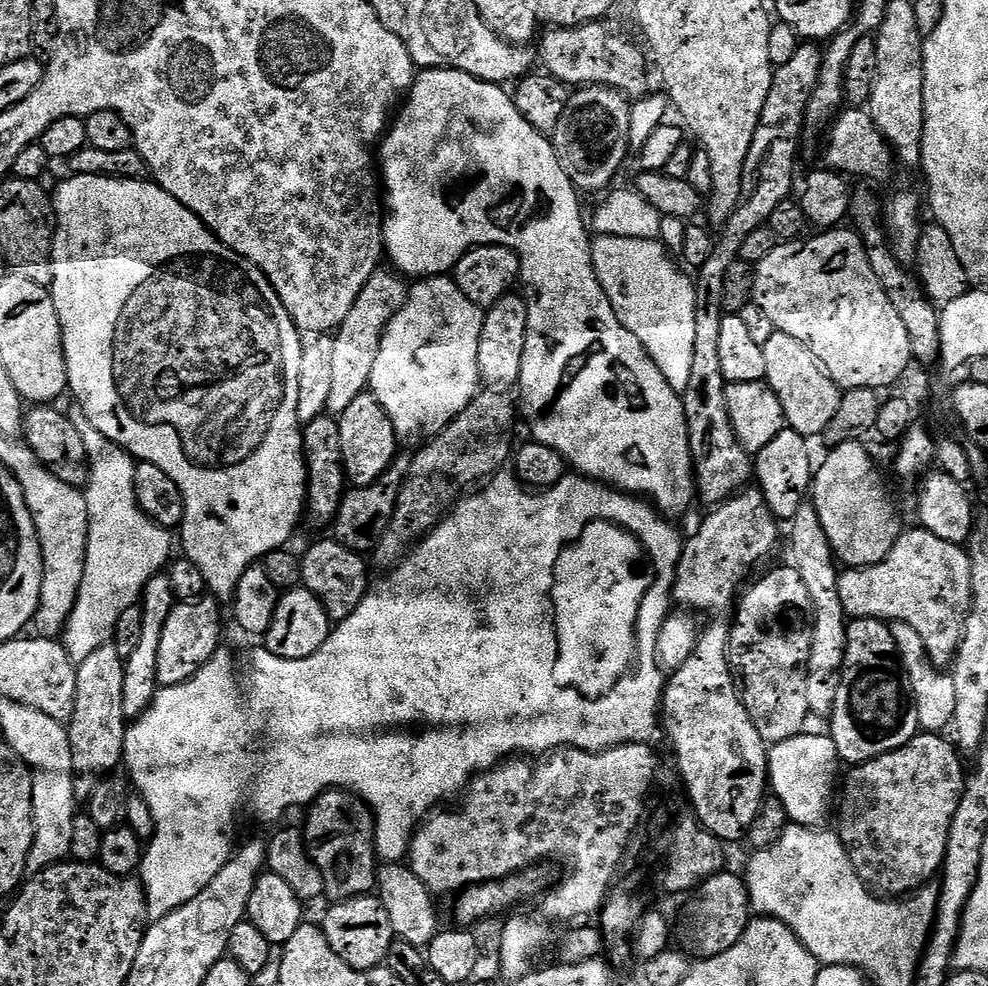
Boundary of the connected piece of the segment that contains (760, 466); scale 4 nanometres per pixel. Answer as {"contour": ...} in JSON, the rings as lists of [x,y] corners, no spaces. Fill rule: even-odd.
{"contour":[[[785,427],[778,438],[773,438],[754,456],[754,480],[766,506],[780,522],[791,522],[809,499],[814,479],[814,460],[808,449],[809,441],[790,427]]]}

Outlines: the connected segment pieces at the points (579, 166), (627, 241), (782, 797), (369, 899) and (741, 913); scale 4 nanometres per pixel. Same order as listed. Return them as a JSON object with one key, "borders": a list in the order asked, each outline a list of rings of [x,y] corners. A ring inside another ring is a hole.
{"borders":[[[[589,84],[575,89],[568,97],[566,110],[558,120],[558,126],[551,132],[552,149],[556,151],[562,170],[572,179],[577,189],[596,192],[599,188],[607,189],[620,172],[624,159],[630,155],[630,118],[632,104],[629,97],[616,88],[607,88],[601,84]]],[[[597,235],[591,241],[592,265],[598,274],[598,282],[614,306],[614,314],[642,342],[648,351],[648,357],[655,362],[658,370],[670,382],[675,392],[683,393],[690,383],[690,370],[694,363],[694,310],[696,309],[696,285],[693,277],[683,276],[671,260],[670,252],[659,239],[643,240],[642,238],[622,238]]],[[[801,734],[790,738],[786,742],[778,742],[768,748],[768,778],[770,781],[771,791],[782,802],[782,806],[786,810],[789,821],[794,824],[801,824],[804,828],[819,829],[820,824],[828,816],[828,811],[833,811],[834,796],[832,800],[832,791],[837,791],[838,777],[841,775],[842,761],[838,750],[834,746],[831,735],[824,736],[808,736],[809,734]]],[[[374,894],[356,896],[354,899],[337,901],[330,907],[320,924],[330,948],[352,969],[379,967],[387,959],[389,948],[396,939],[390,916],[380,898]]],[[[722,870],[715,875],[711,876],[710,879],[707,880],[704,884],[700,885],[698,889],[695,891],[695,894],[690,898],[692,899],[685,912],[684,912],[684,918],[682,920],[682,932],[678,934],[678,940],[680,936],[680,942],[682,945],[681,949],[687,954],[687,955],[694,955],[693,953],[698,954],[697,957],[708,959],[710,957],[717,957],[718,954],[725,953],[726,950],[730,950],[731,946],[734,946],[735,942],[738,942],[738,939],[741,938],[742,934],[745,933],[745,928],[748,925],[749,921],[752,919],[752,911],[751,911],[751,904],[749,902],[749,892],[748,892],[748,885],[747,881],[740,875],[740,877],[732,872],[728,872],[729,870]]]]}

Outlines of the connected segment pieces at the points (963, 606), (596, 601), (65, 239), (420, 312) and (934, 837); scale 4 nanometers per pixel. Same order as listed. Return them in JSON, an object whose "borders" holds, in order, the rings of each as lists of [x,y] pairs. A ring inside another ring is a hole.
{"borders":[[[[913,526],[912,529],[901,531],[896,539],[896,545],[890,550],[890,554],[882,562],[872,564],[869,568],[848,568],[841,571],[838,582],[838,594],[842,594],[842,606],[844,615],[848,618],[870,618],[871,620],[882,620],[885,622],[906,622],[906,626],[914,626],[922,638],[922,643],[926,645],[926,654],[935,662],[937,668],[947,669],[955,661],[956,652],[960,648],[960,640],[964,636],[964,623],[968,617],[968,612],[972,609],[972,558],[971,555],[961,545],[954,542],[946,542],[943,538],[938,538],[930,534],[925,528]]],[[[501,470],[476,491],[465,495],[385,575],[388,576],[385,580],[377,584],[375,581],[374,586],[369,587],[358,610],[354,610],[350,618],[339,621],[326,642],[322,642],[320,649],[310,654],[310,658],[278,658],[260,646],[252,656],[248,677],[245,680],[228,680],[227,651],[221,650],[186,683],[157,689],[150,706],[129,725],[122,762],[135,791],[150,806],[150,814],[154,814],[156,823],[156,833],[147,845],[138,873],[148,896],[148,915],[153,921],[193,900],[227,866],[234,855],[232,843],[236,840],[236,819],[240,816],[240,808],[253,808],[260,820],[280,820],[287,814],[288,808],[296,808],[299,804],[311,805],[322,792],[352,792],[368,805],[376,818],[377,857],[384,862],[400,862],[407,857],[413,832],[433,809],[443,805],[440,803],[451,796],[459,797],[477,774],[489,772],[505,758],[528,754],[524,752],[551,754],[562,748],[605,752],[615,744],[647,741],[655,728],[657,731],[666,673],[656,658],[656,647],[664,620],[670,615],[668,604],[673,603],[672,585],[676,583],[682,536],[668,525],[671,523],[647,499],[637,498],[579,474],[567,474],[550,488],[529,490],[511,471]],[[228,720],[232,720],[232,736],[228,736]]],[[[69,175],[67,179],[68,180],[62,181],[60,189],[54,192],[56,240],[52,244],[52,263],[50,265],[52,284],[50,283],[50,291],[52,301],[54,302],[54,310],[60,319],[60,329],[62,330],[62,338],[64,339],[64,361],[68,363],[68,386],[70,396],[76,399],[73,401],[75,401],[78,407],[86,414],[86,418],[90,418],[90,422],[94,422],[96,429],[102,434],[106,434],[106,438],[110,438],[119,448],[124,449],[129,456],[135,458],[137,461],[158,466],[158,470],[166,470],[166,474],[170,474],[170,478],[174,478],[174,482],[178,486],[178,490],[184,499],[184,523],[181,524],[178,529],[178,536],[180,535],[181,538],[184,539],[183,555],[187,557],[187,559],[192,560],[194,566],[198,566],[198,570],[202,570],[202,574],[208,583],[208,592],[211,593],[217,601],[231,601],[233,597],[235,597],[236,587],[242,578],[242,574],[246,574],[246,570],[253,567],[257,562],[263,561],[265,556],[268,556],[272,552],[281,551],[281,549],[287,545],[284,543],[291,538],[292,531],[294,531],[299,524],[302,524],[302,517],[306,512],[308,471],[304,465],[304,433],[300,419],[298,418],[298,370],[302,367],[302,354],[304,353],[302,333],[300,329],[297,328],[296,323],[290,318],[286,306],[282,306],[282,302],[278,298],[274,286],[264,276],[264,271],[262,271],[257,264],[252,264],[248,261],[245,256],[240,256],[234,250],[230,250],[215,234],[208,231],[208,227],[206,227],[189,208],[182,206],[182,202],[178,202],[169,192],[162,190],[159,184],[149,182],[148,180],[126,180],[114,176]]],[[[451,275],[424,278],[411,285],[408,299],[384,327],[378,362],[374,362],[374,374],[370,374],[371,395],[384,408],[384,415],[399,439],[400,436],[404,440],[415,436],[431,438],[470,406],[482,384],[478,370],[478,338],[482,338],[483,325],[484,312],[462,294]]],[[[918,734],[906,746],[902,746],[890,754],[882,754],[865,764],[857,764],[849,771],[852,773],[848,777],[846,777],[847,775],[843,777],[842,792],[844,788],[844,797],[841,800],[839,797],[838,800],[838,812],[840,808],[840,828],[838,827],[838,835],[844,843],[844,849],[854,866],[854,870],[858,874],[858,878],[862,878],[864,885],[871,888],[873,893],[879,894],[881,897],[903,898],[915,892],[916,889],[925,887],[931,881],[928,879],[931,876],[933,879],[939,873],[940,869],[944,867],[946,838],[950,838],[950,822],[954,822],[954,813],[958,811],[958,802],[964,793],[964,782],[966,779],[966,764],[964,768],[963,762],[965,763],[965,761],[962,759],[961,753],[951,739],[943,740],[944,738],[940,734]]]]}

